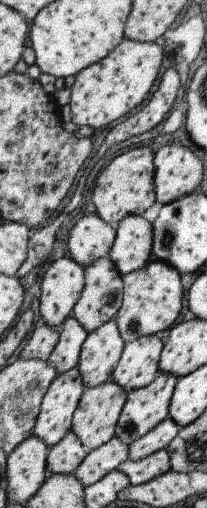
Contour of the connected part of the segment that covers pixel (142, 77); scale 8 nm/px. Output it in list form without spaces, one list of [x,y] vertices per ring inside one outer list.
[[[123,39],[102,61],[76,74],[75,83],[70,87],[72,121],[80,127],[91,127],[99,131],[133,112],[157,82],[163,56],[165,52],[157,43]]]

